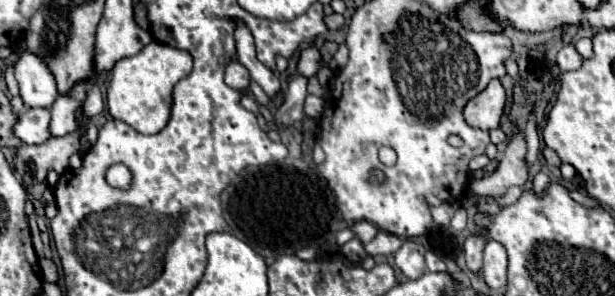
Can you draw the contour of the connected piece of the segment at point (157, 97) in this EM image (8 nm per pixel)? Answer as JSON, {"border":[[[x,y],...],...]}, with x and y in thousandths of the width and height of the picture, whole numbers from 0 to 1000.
{"border":[[[246,142],[236,162],[229,162],[220,189],[207,196],[207,203],[193,203],[184,230],[184,257],[174,294],[172,345],[177,385],[190,405],[207,412],[210,426],[216,426],[223,446],[229,453],[255,453],[259,439],[268,432],[272,405],[275,405],[275,378],[278,378],[278,304],[281,291],[294,270],[304,264],[307,243],[314,230],[314,196],[304,169],[291,169],[262,142]]]}

